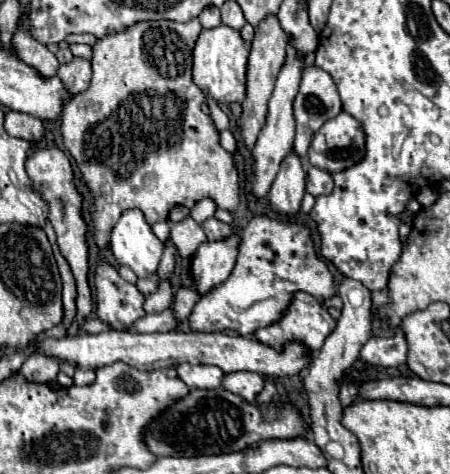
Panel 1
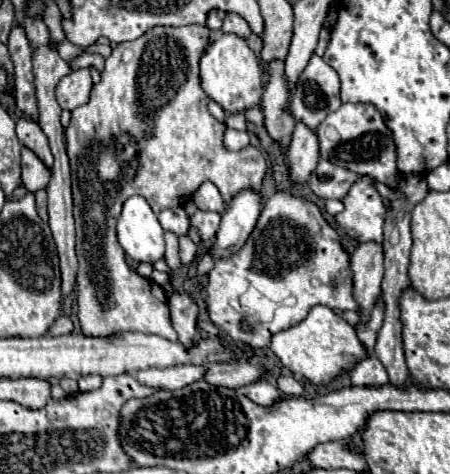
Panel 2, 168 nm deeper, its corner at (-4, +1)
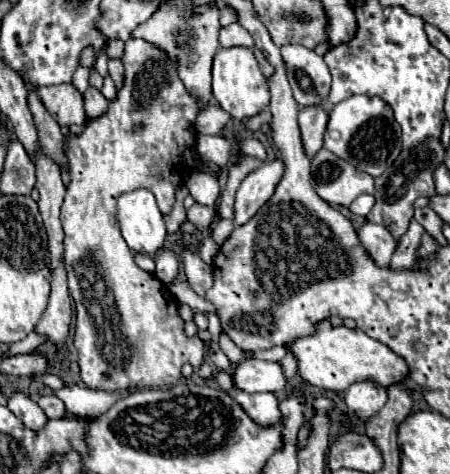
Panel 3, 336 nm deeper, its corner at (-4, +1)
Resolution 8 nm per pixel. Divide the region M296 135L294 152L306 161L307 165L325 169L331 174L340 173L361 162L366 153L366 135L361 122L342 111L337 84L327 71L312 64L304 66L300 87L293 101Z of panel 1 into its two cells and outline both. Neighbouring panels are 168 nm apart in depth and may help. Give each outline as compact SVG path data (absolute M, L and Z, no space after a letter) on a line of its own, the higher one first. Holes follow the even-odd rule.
M312 64L310 67L304 66L300 87L297 96L293 101L294 121L296 122L296 135L294 137L294 152L307 161L308 147L316 133L325 122L333 119L342 111L341 98L339 97L337 84L327 71Z
M341 111L333 119L325 122L321 129L314 133L313 139L308 147L307 165L325 169L331 174L340 173L344 169L349 169L353 165L361 162L366 153L366 135L361 126L361 122L349 115L346 111Z

